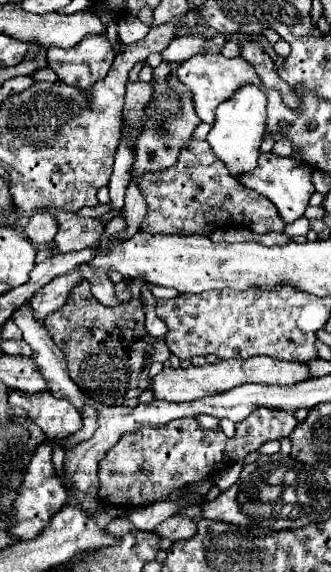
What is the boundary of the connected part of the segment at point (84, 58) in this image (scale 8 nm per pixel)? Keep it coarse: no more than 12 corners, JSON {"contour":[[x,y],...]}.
{"contour":[[105,35],[71,51],[51,47],[49,67],[59,79],[87,89],[115,59]]}

